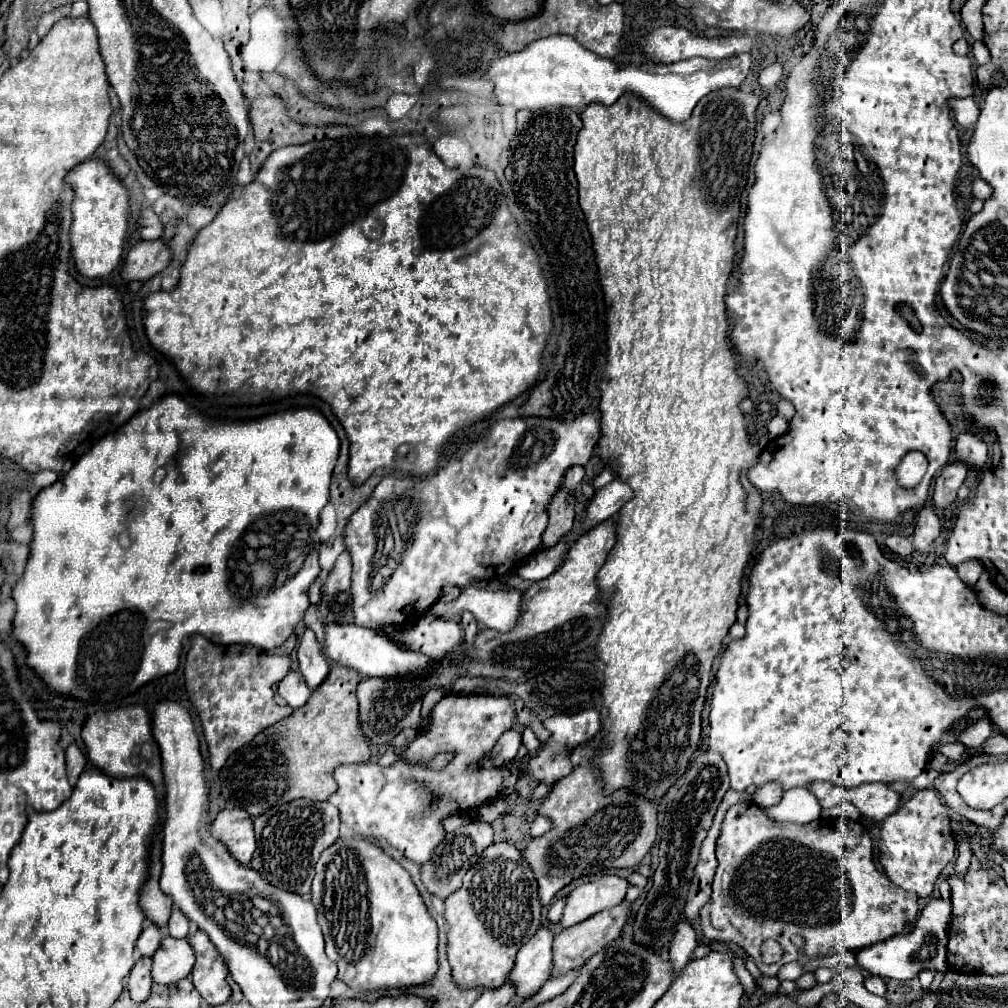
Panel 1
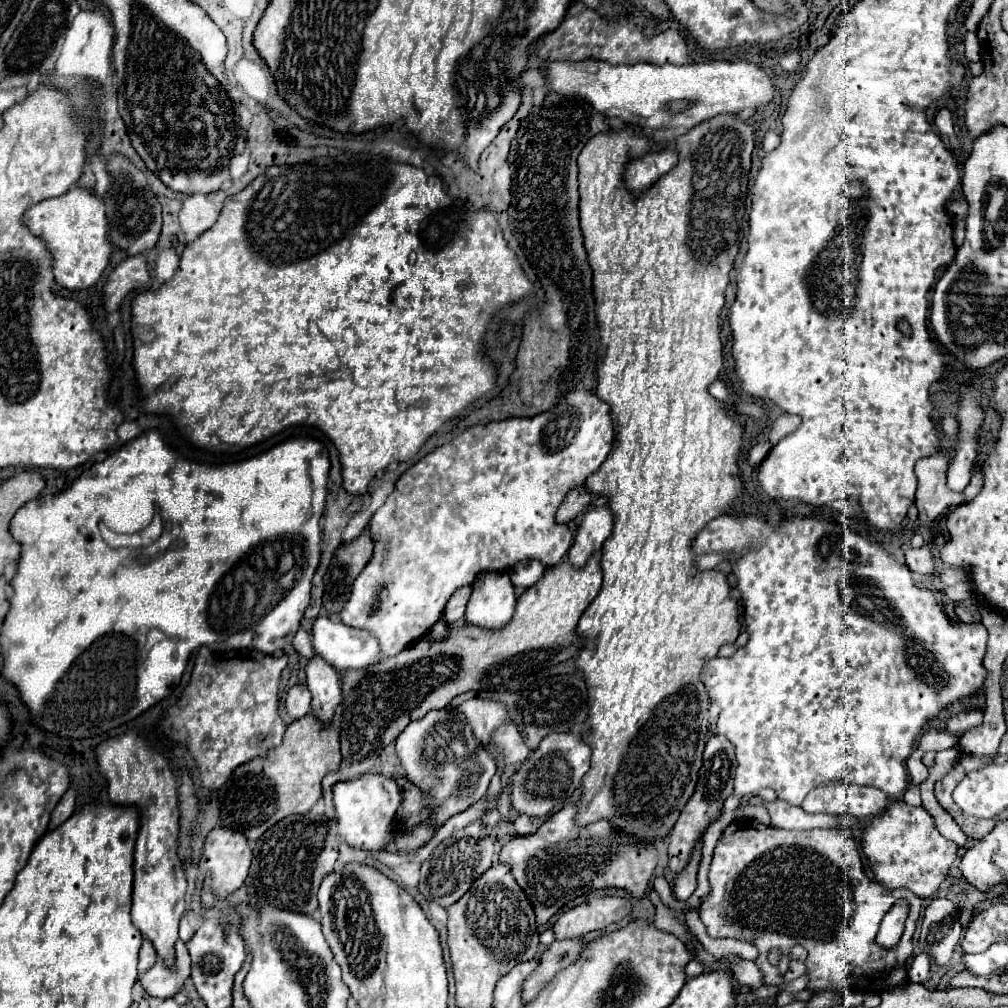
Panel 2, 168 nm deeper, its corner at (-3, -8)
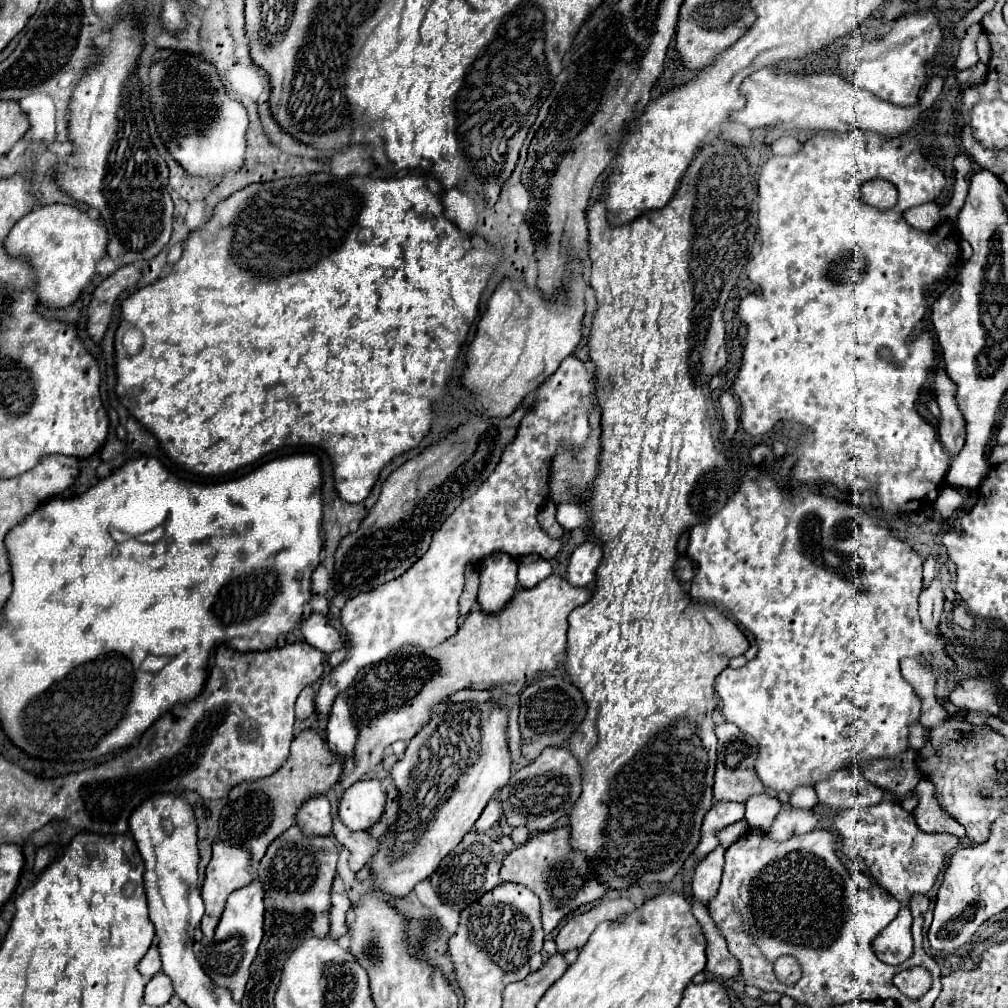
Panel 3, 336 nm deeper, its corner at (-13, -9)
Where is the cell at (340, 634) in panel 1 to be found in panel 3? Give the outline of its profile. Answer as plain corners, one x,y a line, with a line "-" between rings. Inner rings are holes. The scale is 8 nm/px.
316,611
310,613
306,619
302,619
300,631
308,645
312,645
314,649
326,655
338,651
344,645
340,639
340,633
328,623
328,619
322,613
316,613

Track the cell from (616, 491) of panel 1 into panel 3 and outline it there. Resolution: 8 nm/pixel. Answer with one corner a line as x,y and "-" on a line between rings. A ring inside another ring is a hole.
584,541
568,559
568,573
566,579
574,587
590,587
594,581
596,567
602,561
602,549
598,543

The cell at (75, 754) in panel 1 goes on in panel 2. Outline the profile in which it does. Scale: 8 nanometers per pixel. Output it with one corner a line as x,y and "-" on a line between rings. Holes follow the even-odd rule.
70,788
70,790
62,796
62,800
60,800
60,804
56,806
56,810
52,812
50,830
54,830
54,828
56,828
56,826
60,826
66,818
70,818
70,816
72,816
72,812
74,812
74,804
76,804
76,790
74,790
74,788

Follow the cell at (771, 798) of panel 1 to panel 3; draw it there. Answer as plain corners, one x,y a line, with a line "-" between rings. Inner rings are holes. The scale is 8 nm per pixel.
792,809
792,811
780,811
774,823
768,827
768,835
774,841
786,841
792,835
802,835
818,827
820,815
808,809

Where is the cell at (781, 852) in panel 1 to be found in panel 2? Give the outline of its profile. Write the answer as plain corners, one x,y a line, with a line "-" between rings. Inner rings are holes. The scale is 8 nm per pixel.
736,818
718,840
710,866
710,894
700,906
700,920
704,922
710,938
736,938
752,942
760,956
756,964
764,974
764,982
776,986
782,982
784,972
790,962
790,948
802,944
808,950
806,970
810,976
808,988
820,990
884,990
908,982
908,964
912,956
912,934
920,916
922,900
908,890
896,892
882,888
882,884
870,880
864,872
858,844
850,834
838,828
824,830
780,830
774,826
764,826
752,818
-
906,898
910,904
910,916
906,920
904,934
894,948
878,948
876,934
880,920
898,900
-
770,948
780,948
782,958
778,966
768,964
766,956

